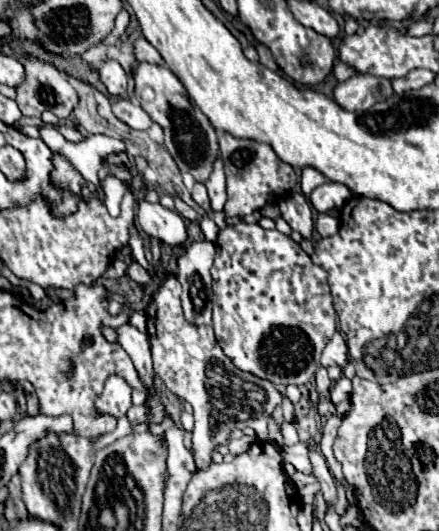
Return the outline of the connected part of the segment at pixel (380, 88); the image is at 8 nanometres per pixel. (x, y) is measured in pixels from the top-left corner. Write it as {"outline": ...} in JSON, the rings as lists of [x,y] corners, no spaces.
{"outline":[[[358,73],[336,85],[334,101],[346,111],[368,111],[380,97],[390,97],[392,93],[388,79]]]}

